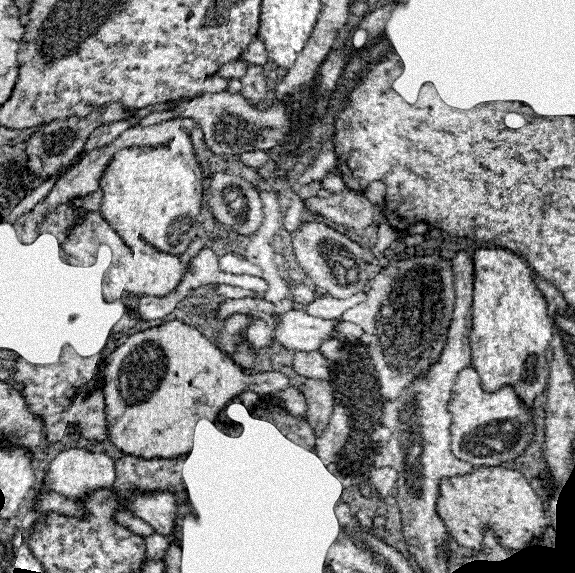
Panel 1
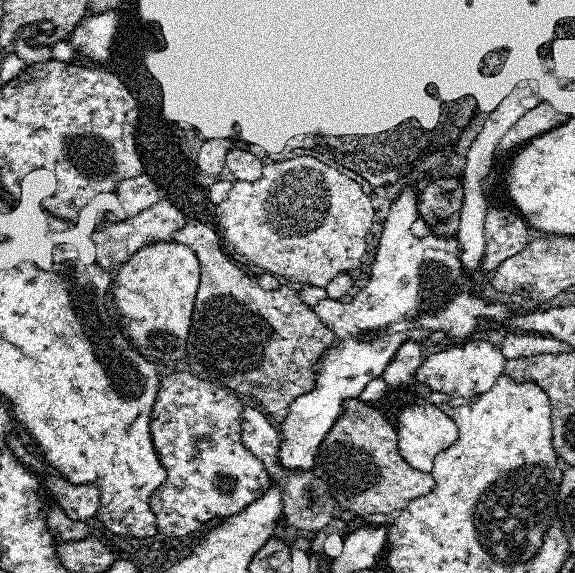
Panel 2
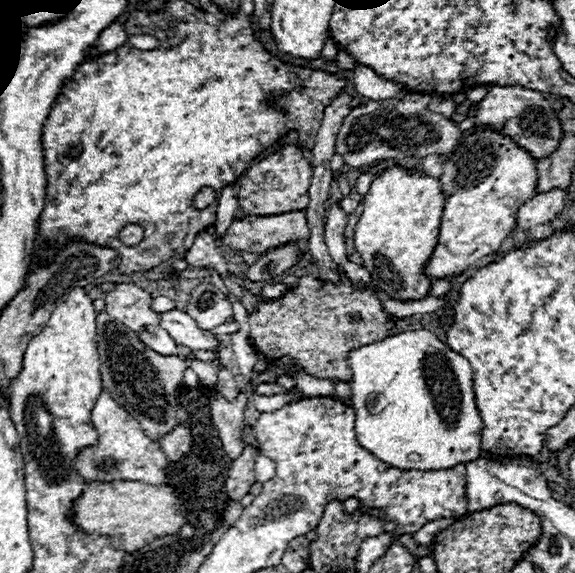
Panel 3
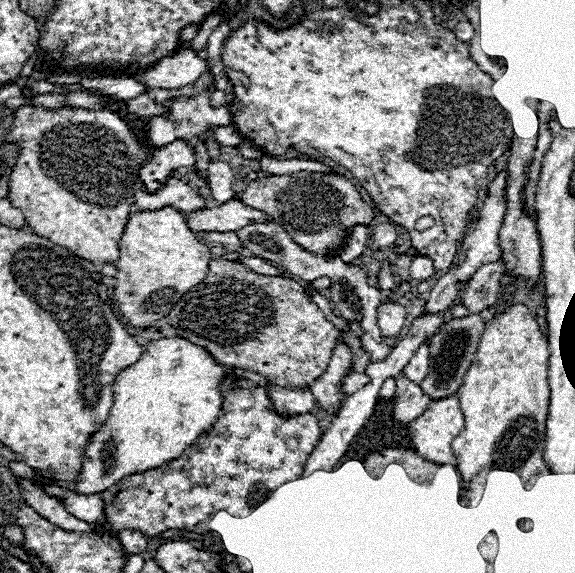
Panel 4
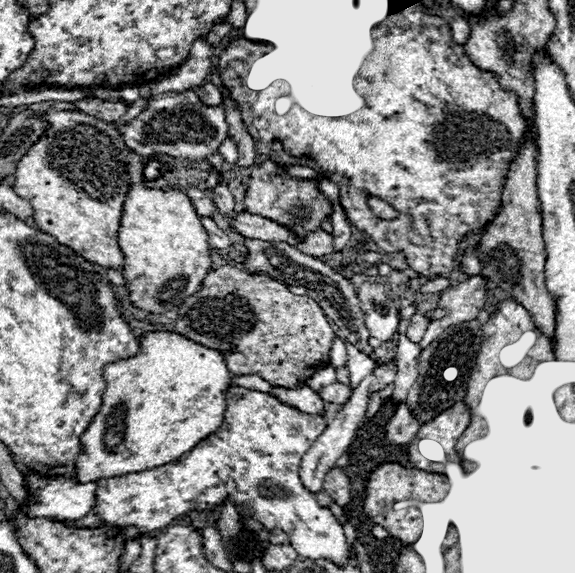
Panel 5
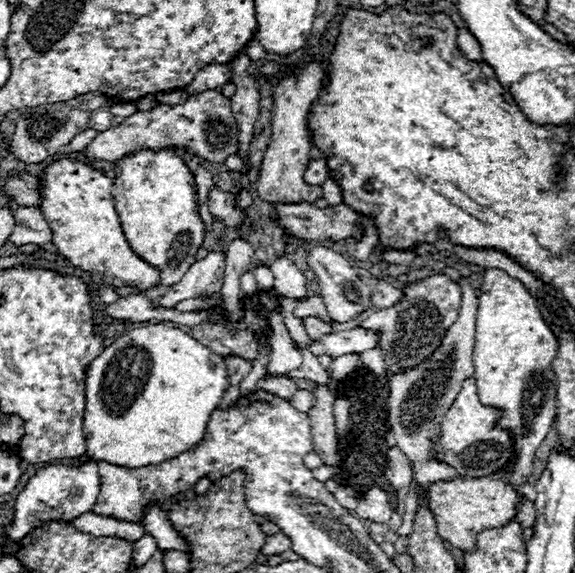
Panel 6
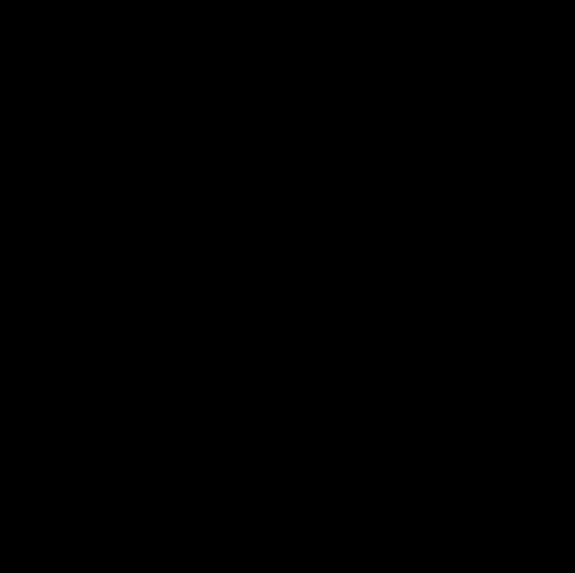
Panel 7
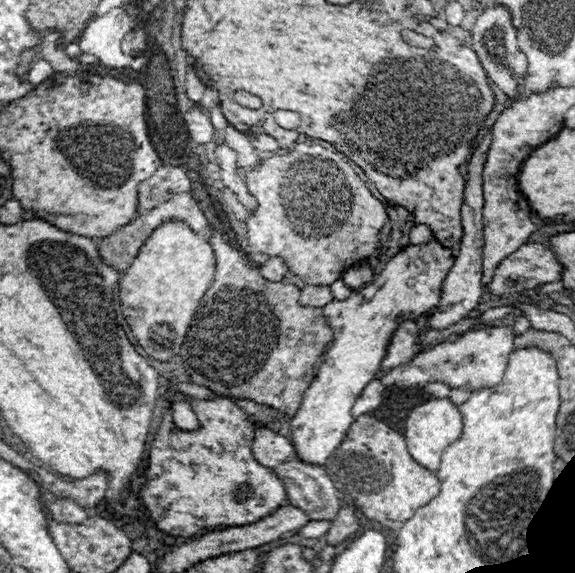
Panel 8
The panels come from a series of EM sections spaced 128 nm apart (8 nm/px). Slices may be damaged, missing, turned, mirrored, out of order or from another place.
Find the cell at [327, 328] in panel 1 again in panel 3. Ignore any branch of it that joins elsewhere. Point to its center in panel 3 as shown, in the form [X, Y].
[183, 330]

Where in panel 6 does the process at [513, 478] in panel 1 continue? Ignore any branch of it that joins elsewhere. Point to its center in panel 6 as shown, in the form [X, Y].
[464, 507]

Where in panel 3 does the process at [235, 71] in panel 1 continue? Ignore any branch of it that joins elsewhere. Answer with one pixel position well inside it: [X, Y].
[368, 84]

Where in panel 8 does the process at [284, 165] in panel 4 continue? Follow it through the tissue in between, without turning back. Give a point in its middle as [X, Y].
[265, 144]

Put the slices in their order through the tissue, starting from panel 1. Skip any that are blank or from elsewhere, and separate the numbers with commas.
1, 6, 3, 5, 4, 8, 2

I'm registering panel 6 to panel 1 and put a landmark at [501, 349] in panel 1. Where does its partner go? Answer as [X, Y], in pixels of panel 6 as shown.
[507, 355]

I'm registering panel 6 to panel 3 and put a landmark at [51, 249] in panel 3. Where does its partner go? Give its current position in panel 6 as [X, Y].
[529, 241]

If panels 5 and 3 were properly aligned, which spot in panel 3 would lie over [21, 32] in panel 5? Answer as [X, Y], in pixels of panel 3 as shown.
[554, 18]

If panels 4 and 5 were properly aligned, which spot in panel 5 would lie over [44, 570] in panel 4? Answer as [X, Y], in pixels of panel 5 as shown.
[37, 568]

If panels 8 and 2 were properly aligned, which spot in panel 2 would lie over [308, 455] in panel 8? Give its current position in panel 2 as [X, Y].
[300, 451]

